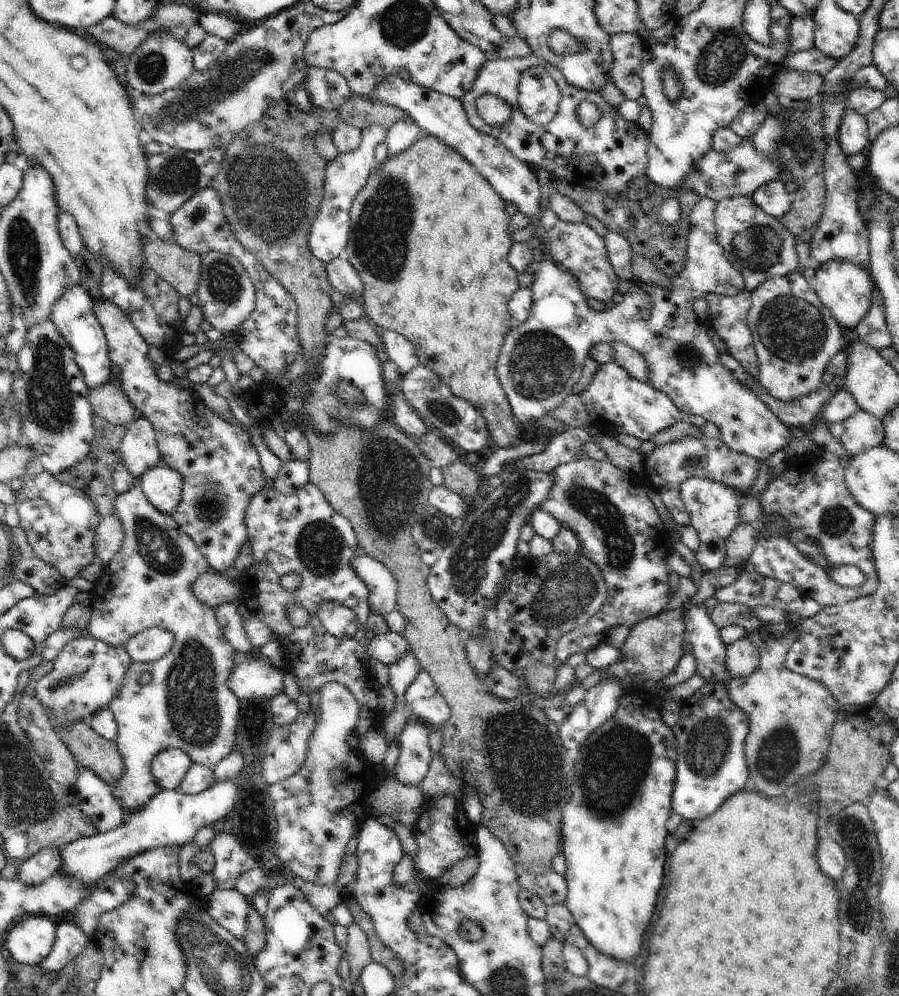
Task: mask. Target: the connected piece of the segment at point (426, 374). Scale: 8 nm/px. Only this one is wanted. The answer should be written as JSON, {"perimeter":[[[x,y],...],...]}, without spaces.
{"perimeter":[[[419,363],[401,380],[401,391],[409,405],[421,415],[428,426],[442,436],[446,436],[466,452],[479,452],[490,445],[487,420],[470,401],[456,396],[430,367]]]}

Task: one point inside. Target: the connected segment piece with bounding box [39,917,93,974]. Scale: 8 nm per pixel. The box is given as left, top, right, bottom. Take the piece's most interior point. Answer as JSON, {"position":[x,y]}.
{"position":[70,941]}

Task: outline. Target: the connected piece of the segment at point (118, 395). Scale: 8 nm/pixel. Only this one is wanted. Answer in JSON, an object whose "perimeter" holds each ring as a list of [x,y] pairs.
{"perimeter":[[[109,382],[90,389],[88,398],[94,414],[100,415],[112,425],[129,427],[139,415],[126,393]]]}

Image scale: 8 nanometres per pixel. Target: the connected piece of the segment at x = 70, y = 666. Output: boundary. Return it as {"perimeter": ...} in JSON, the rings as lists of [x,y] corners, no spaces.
{"perimeter":[[[90,635],[72,639],[52,661],[53,669],[50,674],[43,676],[35,686],[35,696],[46,708],[47,716],[52,718],[52,726],[58,729],[69,729],[78,721],[88,720],[98,709],[108,707],[109,702],[119,694],[125,680],[126,671],[132,666],[130,655],[125,647],[115,647],[99,641]]]}

